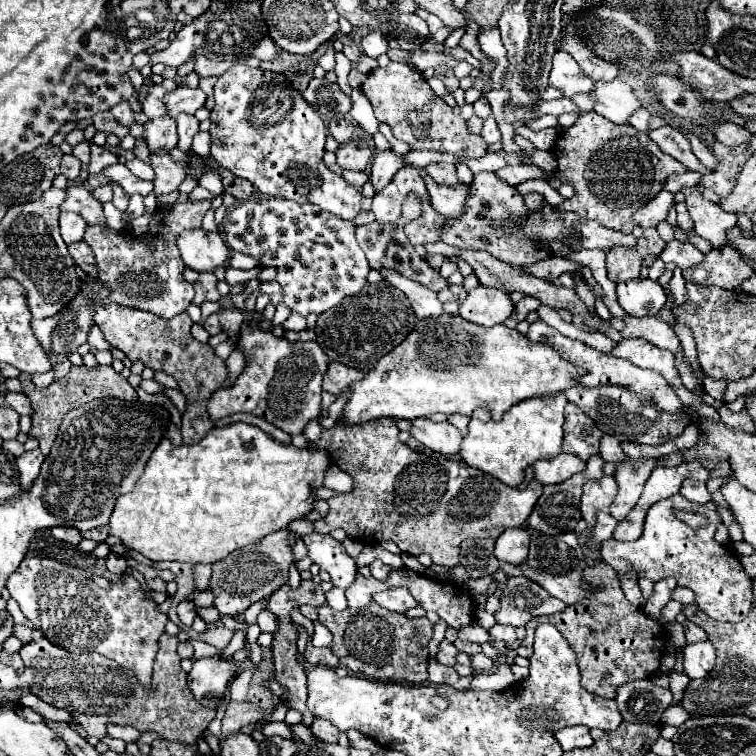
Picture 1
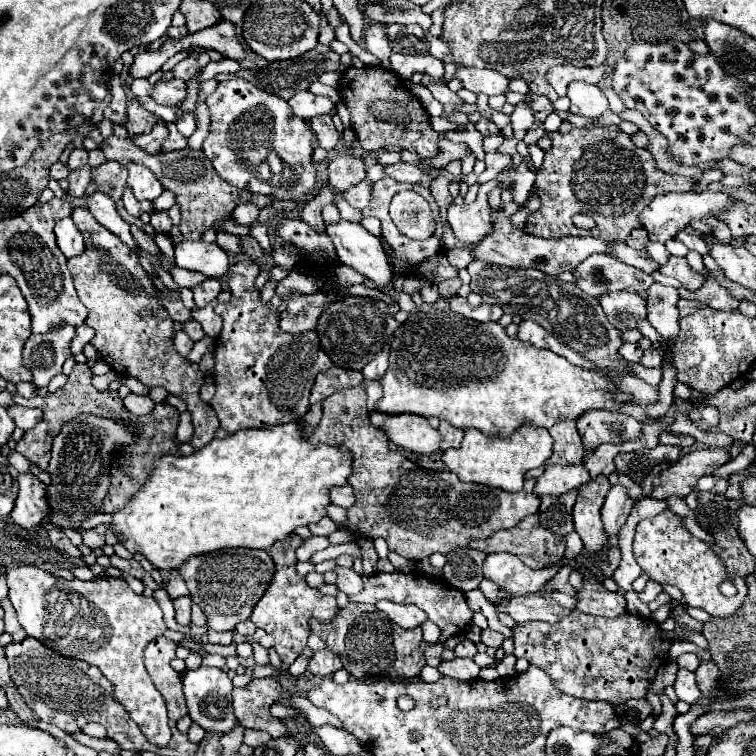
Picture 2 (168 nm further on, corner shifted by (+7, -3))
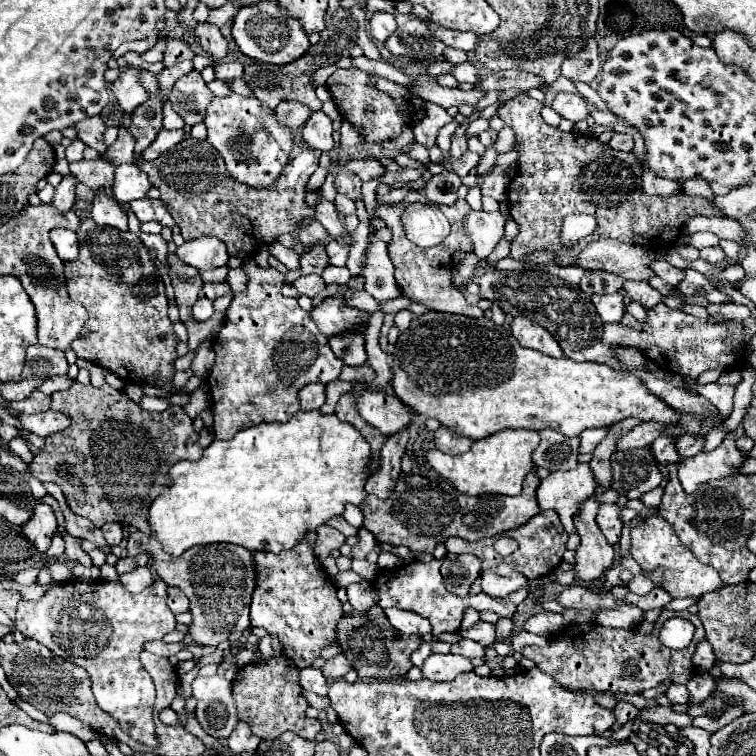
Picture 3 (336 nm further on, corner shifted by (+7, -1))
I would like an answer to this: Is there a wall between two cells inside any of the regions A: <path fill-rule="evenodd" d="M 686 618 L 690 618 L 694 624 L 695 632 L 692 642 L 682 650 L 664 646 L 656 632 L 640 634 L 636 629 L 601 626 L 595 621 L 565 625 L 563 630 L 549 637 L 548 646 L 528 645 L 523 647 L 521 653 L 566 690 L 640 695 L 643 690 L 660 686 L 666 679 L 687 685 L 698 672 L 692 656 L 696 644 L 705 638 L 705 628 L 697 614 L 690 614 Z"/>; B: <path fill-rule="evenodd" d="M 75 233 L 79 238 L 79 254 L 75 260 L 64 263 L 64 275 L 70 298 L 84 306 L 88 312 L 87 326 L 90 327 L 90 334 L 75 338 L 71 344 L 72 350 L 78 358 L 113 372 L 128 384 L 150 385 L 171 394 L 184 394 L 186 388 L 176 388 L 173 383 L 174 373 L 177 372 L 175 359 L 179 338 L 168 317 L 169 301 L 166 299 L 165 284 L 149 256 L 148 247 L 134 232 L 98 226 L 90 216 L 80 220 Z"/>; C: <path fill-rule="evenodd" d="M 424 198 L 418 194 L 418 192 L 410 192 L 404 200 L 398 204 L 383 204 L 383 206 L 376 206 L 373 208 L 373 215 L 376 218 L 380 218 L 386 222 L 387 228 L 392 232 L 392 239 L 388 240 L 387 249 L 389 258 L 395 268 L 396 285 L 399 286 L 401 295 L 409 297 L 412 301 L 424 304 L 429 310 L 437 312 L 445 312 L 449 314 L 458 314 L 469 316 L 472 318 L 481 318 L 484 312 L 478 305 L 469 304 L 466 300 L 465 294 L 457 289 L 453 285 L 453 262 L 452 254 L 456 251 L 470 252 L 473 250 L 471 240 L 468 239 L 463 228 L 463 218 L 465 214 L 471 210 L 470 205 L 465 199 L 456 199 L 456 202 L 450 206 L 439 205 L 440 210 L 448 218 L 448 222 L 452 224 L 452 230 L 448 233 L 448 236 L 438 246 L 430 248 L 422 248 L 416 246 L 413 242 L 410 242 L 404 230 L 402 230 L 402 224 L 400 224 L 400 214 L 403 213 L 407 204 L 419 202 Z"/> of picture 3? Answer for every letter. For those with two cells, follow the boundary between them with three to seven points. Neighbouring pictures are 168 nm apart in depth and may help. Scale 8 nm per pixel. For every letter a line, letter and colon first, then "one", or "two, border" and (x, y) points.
A: one
B: one
C: one

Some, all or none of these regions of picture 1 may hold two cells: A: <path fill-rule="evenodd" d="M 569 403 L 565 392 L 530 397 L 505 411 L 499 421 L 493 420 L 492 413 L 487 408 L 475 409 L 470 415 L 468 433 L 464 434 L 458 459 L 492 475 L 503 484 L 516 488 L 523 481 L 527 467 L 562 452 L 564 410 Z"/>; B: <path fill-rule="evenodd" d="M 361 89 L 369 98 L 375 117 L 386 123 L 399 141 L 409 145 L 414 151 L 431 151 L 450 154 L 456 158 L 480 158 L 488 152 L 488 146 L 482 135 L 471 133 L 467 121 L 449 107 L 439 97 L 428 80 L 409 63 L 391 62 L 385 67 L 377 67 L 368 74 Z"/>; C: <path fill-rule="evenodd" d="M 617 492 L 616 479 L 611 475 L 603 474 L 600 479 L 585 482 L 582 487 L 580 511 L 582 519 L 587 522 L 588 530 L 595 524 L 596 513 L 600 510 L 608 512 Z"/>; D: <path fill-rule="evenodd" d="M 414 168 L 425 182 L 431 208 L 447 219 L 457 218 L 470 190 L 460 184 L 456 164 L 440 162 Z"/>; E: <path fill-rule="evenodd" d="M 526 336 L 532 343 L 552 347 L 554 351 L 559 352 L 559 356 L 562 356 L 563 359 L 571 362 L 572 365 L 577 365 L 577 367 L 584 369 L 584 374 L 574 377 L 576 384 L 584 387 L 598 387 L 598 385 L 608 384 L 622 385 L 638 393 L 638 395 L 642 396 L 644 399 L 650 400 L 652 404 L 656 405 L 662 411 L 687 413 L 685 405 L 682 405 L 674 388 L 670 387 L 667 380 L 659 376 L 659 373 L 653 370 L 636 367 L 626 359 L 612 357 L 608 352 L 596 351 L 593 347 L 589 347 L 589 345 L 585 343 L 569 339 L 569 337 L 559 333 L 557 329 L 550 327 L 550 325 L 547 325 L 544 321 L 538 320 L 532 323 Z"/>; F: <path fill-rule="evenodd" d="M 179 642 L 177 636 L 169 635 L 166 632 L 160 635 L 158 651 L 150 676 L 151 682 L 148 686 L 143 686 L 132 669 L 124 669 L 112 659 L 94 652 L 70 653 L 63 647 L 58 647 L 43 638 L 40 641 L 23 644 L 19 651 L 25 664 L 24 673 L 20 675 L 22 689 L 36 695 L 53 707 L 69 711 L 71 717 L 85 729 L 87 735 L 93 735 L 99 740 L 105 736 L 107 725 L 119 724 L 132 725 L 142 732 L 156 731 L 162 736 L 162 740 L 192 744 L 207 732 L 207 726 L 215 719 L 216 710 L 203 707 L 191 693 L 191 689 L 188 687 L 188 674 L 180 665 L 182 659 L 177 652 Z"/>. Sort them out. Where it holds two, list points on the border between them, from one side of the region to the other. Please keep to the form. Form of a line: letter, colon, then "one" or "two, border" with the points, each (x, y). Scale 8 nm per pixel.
A: one
B: one
C: one
D: two, border (426, 167), (425, 170), (435, 180), (450, 187), (459, 184)
E: one
F: one

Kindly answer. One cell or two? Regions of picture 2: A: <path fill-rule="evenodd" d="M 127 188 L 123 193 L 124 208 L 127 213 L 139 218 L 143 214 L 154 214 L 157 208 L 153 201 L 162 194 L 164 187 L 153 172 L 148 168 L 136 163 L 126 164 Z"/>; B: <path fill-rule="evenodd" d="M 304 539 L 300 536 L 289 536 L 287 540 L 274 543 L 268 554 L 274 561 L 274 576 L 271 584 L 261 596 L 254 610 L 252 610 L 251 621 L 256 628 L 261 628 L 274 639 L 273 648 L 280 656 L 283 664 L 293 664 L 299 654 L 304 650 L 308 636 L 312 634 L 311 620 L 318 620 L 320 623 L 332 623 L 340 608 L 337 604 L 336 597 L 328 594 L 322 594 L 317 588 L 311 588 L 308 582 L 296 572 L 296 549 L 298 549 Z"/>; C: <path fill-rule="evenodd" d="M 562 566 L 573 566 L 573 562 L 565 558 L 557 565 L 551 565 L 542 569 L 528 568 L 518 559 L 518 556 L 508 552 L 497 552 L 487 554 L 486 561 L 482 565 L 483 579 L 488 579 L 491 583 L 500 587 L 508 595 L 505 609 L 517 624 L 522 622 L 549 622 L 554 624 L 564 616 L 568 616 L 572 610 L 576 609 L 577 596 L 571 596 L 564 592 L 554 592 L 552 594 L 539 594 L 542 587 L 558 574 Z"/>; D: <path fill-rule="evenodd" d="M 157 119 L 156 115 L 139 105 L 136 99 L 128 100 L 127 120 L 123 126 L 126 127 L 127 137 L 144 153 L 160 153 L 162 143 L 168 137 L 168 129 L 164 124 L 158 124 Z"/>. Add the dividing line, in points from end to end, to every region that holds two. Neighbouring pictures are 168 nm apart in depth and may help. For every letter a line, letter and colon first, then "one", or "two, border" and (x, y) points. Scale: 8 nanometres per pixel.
A: two, border (128, 186), (137, 199), (152, 201)
B: one
C: two, border (538, 593), (516, 594), (508, 597)
D: two, border (157, 123), (148, 133), (136, 135), (132, 139)

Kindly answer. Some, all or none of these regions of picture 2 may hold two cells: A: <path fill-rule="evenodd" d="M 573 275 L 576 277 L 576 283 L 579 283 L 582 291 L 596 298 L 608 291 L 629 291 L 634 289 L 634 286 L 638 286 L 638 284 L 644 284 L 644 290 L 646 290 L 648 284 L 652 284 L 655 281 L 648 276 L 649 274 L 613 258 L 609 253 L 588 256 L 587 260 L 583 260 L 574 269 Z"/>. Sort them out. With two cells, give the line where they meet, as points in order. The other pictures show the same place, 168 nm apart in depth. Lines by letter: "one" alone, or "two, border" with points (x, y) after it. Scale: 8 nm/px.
A: one

